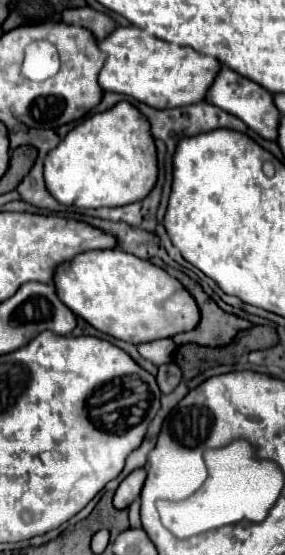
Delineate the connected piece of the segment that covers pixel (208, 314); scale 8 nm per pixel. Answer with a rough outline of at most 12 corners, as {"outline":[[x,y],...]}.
{"outline":[[171,267],[201,311],[193,331],[175,335],[175,345],[221,347],[249,321],[225,313],[201,285]]}

